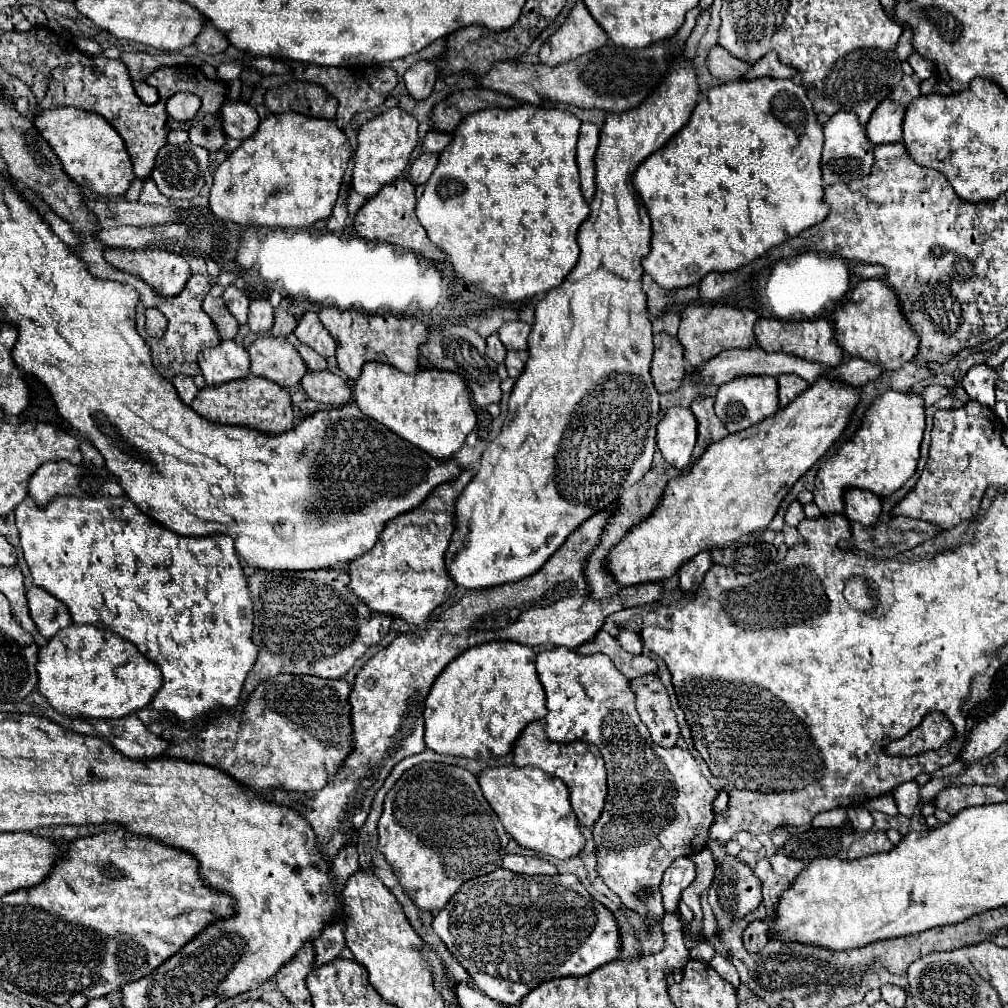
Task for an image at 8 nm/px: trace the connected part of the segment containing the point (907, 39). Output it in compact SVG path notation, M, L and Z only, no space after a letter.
M903 25L903 33L898 40L896 53L901 61L907 61L908 57L914 52L912 46L912 31L908 25Z

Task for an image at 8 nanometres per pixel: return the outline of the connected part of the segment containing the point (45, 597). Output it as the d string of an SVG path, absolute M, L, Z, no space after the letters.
M32 585L28 589L28 607L38 631L46 639L72 623L68 607L42 587Z

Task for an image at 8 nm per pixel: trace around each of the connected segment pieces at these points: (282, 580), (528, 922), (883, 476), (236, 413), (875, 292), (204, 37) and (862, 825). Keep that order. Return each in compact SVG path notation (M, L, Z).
M338 569L318 571L256 571L248 577L254 599L254 643L260 647L258 659L246 677L244 699L252 689L278 673L306 673L324 679L342 679L354 663L368 651L368 647L382 641L392 625L392 617L370 611L346 585L348 573Z
M496 869L490 875L466 881L434 915L432 927L452 955L472 975L474 985L488 997L506 1005L518 1005L530 989L544 981L568 975L588 975L620 955L618 925L612 913L592 899L586 887L570 873L530 877Z
M886 391L868 409L862 427L852 441L844 443L816 475L814 503L824 515L844 513L844 493L860 487L878 497L896 493L916 471L920 459L920 441L924 433L924 403L918 395Z
M248 375L238 381L222 383L222 385L212 385L212 387L208 385L198 391L190 407L214 423L242 425L242 427L252 427L264 433L274 433L274 435L284 433L292 429L294 425L294 413L292 413L288 391L276 385L274 381L254 377L254 375Z
M862 279L852 289L850 297L834 309L832 313L832 325L838 345L850 355L860 357L868 363L876 363L882 367L882 371L896 371L904 363L908 363L916 349L918 349L918 337L908 327L900 303L890 293L890 289L880 279Z
M206 23L200 35L194 39L194 47L206 55L220 55L228 47L228 39L214 25Z
M850 807L848 819L852 821L852 826L858 833L866 833L872 827L872 815L864 807Z

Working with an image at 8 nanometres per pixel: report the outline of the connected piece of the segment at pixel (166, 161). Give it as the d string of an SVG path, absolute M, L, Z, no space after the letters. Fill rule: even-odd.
M186 141L182 145L164 145L158 151L150 179L170 199L192 199L204 185L206 169L208 151Z

